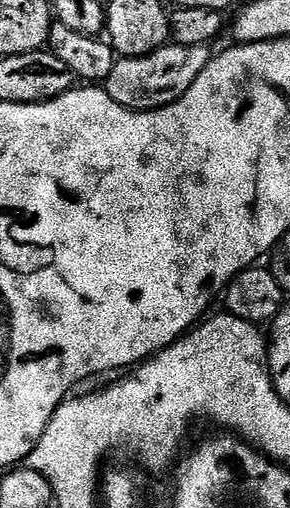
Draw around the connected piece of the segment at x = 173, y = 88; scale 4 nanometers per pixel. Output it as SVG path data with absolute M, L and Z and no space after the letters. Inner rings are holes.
M166 44L144 56L121 57L115 61L108 79L104 81L106 93L114 102L134 111L150 111L173 103L191 88L192 82L203 72L212 58L211 49L202 44Z

